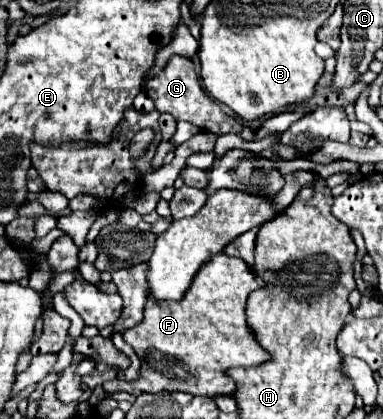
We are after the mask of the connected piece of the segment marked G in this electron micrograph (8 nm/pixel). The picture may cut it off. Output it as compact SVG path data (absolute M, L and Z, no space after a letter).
M172 55L170 61L168 61L168 65L154 79L148 81L146 93L154 101L154 105L156 105L156 109L160 113L170 113L176 121L194 123L198 129L210 131L214 135L236 133L236 135L240 135L244 139L254 139L256 137L256 131L254 129L250 129L246 123L242 123L234 115L224 113L222 105L206 95L206 91L200 85L200 79L196 75L196 67L194 67L194 63L188 57Z

